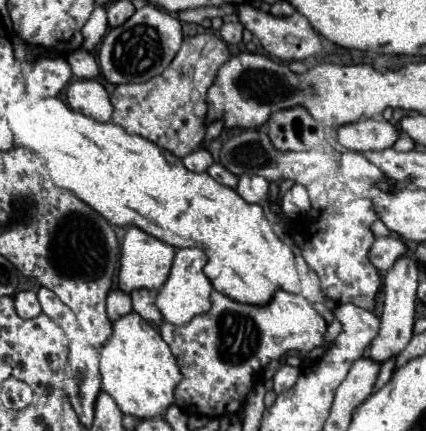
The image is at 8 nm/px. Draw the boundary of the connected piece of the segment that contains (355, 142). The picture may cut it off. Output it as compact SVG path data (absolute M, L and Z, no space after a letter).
M360 119L338 127L338 143L350 151L382 151L400 137L396 125L378 119Z

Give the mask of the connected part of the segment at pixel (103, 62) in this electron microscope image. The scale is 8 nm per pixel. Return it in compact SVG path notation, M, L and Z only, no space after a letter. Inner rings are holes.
M144 5L120 27L112 27L98 49L98 61L102 75L108 83L142 83L160 75L182 45L182 25L170 13L156 9L154 5Z

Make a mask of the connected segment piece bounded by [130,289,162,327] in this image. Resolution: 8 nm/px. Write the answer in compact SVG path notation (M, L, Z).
M136 289L136 291L130 293L130 297L132 297L134 311L136 311L140 317L144 317L148 323L152 323L154 327L158 327L160 321L162 321L162 315L160 315L160 311L158 311L156 305L154 305L152 293L150 293L148 289Z

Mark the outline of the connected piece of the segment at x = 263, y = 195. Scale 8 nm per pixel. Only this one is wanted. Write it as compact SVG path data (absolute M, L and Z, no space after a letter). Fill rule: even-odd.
M242 175L238 195L248 203L264 203L268 201L268 181L260 175Z

